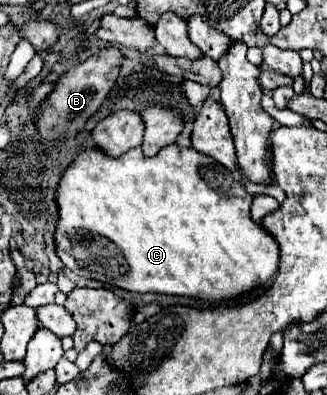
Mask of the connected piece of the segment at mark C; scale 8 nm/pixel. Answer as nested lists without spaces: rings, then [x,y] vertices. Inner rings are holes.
[[[167,145],[163,147],[155,157],[147,159],[143,157],[141,149],[131,149],[123,153],[121,157],[107,157],[99,149],[89,149],[79,155],[71,163],[71,167],[63,173],[63,179],[59,181],[59,193],[57,193],[57,205],[59,205],[59,223],[55,231],[57,241],[57,255],[63,261],[67,269],[71,269],[79,277],[97,279],[101,283],[107,283],[111,287],[119,287],[131,293],[161,293],[161,295],[181,295],[181,297],[193,297],[201,299],[203,303],[219,303],[219,301],[235,301],[243,295],[253,293],[261,285],[265,285],[279,267],[279,247],[275,243],[275,237],[257,221],[251,219],[251,201],[253,197],[245,191],[241,177],[229,169],[225,169],[221,163],[213,161],[211,157],[195,151],[193,147],[177,147]]]

